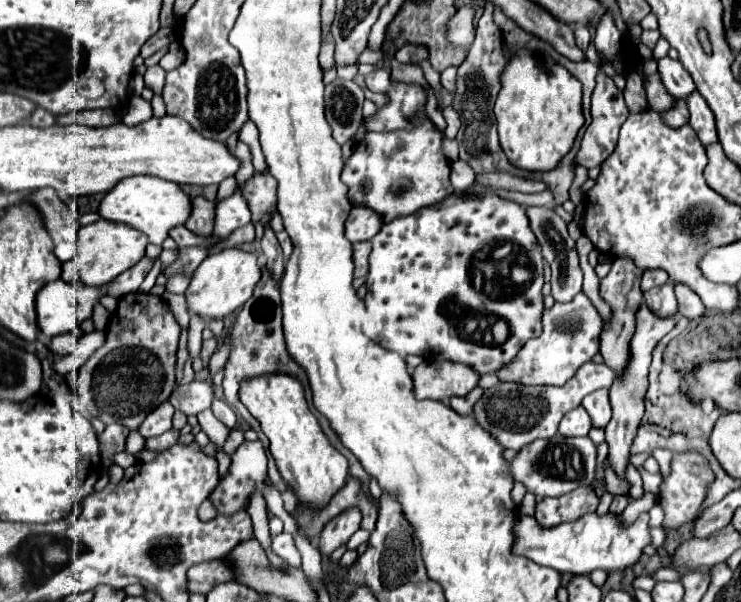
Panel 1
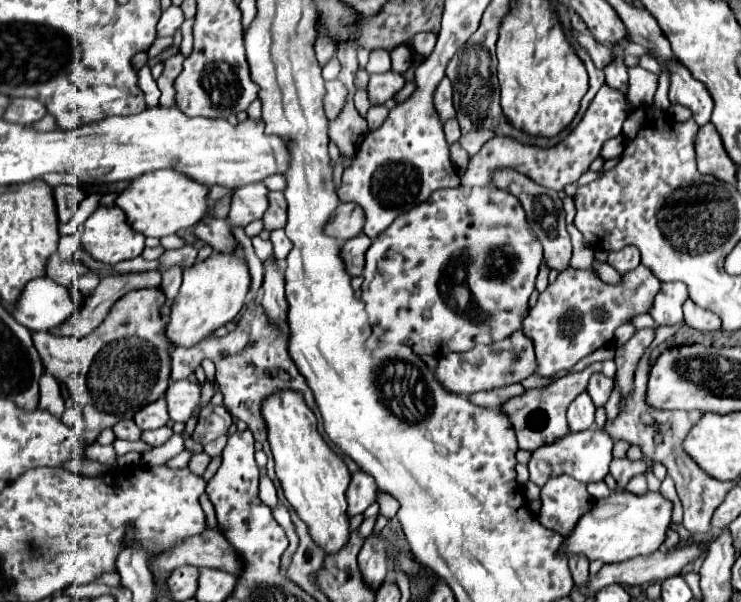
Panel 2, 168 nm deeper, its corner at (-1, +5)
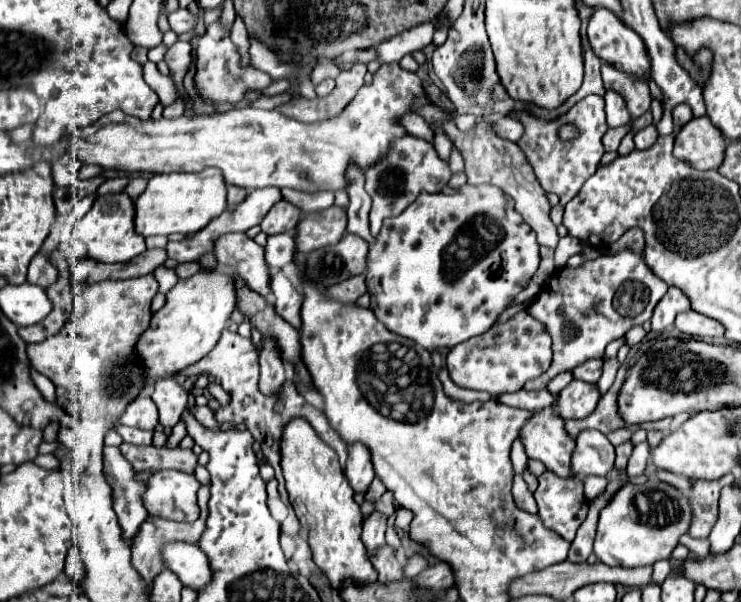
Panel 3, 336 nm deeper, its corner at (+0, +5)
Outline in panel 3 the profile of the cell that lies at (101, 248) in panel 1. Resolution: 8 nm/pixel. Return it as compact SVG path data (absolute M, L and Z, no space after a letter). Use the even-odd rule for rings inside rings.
M125 193L97 197L91 211L79 223L79 239L87 247L89 257L101 263L125 263L143 253L145 239L133 229L133 199Z

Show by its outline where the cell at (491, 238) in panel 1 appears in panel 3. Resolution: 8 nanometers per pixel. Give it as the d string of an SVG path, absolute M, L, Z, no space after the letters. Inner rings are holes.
M463 185L459 189L447 189L441 193L421 193L417 197L417 201L413 205L409 205L399 217L393 217L391 221L383 223L383 229L379 231L379 235L375 237L375 243L369 249L367 255L367 287L371 293L371 309L375 313L375 317L379 321L383 321L383 325L391 331L397 333L401 337L411 339L413 343L425 347L427 351L435 351L435 349L451 349L471 337L477 337L479 333L487 333L487 329L491 329L501 313L511 305L511 301L515 299L515 295L519 295L527 283L531 281L531 277L535 275L539 267L539 243L535 237L535 231L523 221L523 217L519 217L519 213L513 207L511 197L507 197L501 189L495 189L493 185Z

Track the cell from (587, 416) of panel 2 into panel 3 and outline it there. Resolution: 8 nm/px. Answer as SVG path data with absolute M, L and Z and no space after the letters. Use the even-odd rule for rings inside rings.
M575 379L559 393L559 413L565 419L583 419L587 417L587 413L591 413L591 409L595 409L597 401L597 385Z

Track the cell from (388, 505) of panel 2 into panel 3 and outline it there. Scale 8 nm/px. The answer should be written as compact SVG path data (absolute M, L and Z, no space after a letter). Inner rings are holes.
M395 507L395 527L397 529L403 529L403 531L407 531L407 527L409 527L409 523L411 523L411 511L407 511L407 509L403 509L403 507Z

